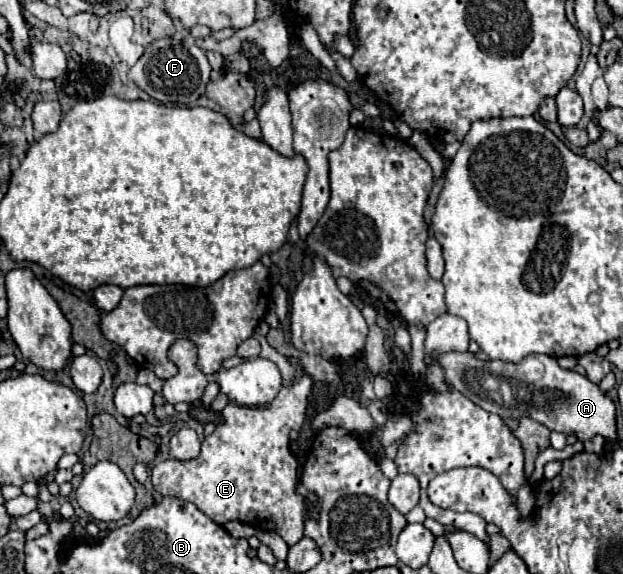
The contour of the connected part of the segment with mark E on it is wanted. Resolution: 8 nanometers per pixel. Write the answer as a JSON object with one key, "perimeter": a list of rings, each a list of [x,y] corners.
{"perimeter":[[[295,360],[291,364],[299,370],[301,378],[291,388],[281,388],[277,398],[269,406],[261,408],[247,408],[237,404],[227,404],[223,408],[225,424],[219,424],[215,434],[207,436],[203,440],[203,448],[197,458],[193,460],[165,460],[161,464],[155,464],[151,470],[151,482],[157,492],[163,496],[175,496],[187,502],[193,502],[203,514],[207,514],[213,522],[225,524],[229,520],[239,520],[245,524],[251,524],[259,530],[277,532],[289,546],[293,546],[297,540],[303,538],[303,522],[307,522],[307,504],[301,494],[297,494],[296,480],[298,480],[299,467],[297,459],[289,452],[289,432],[300,429],[305,420],[307,410],[307,396],[311,392],[313,380],[301,372]]]}

